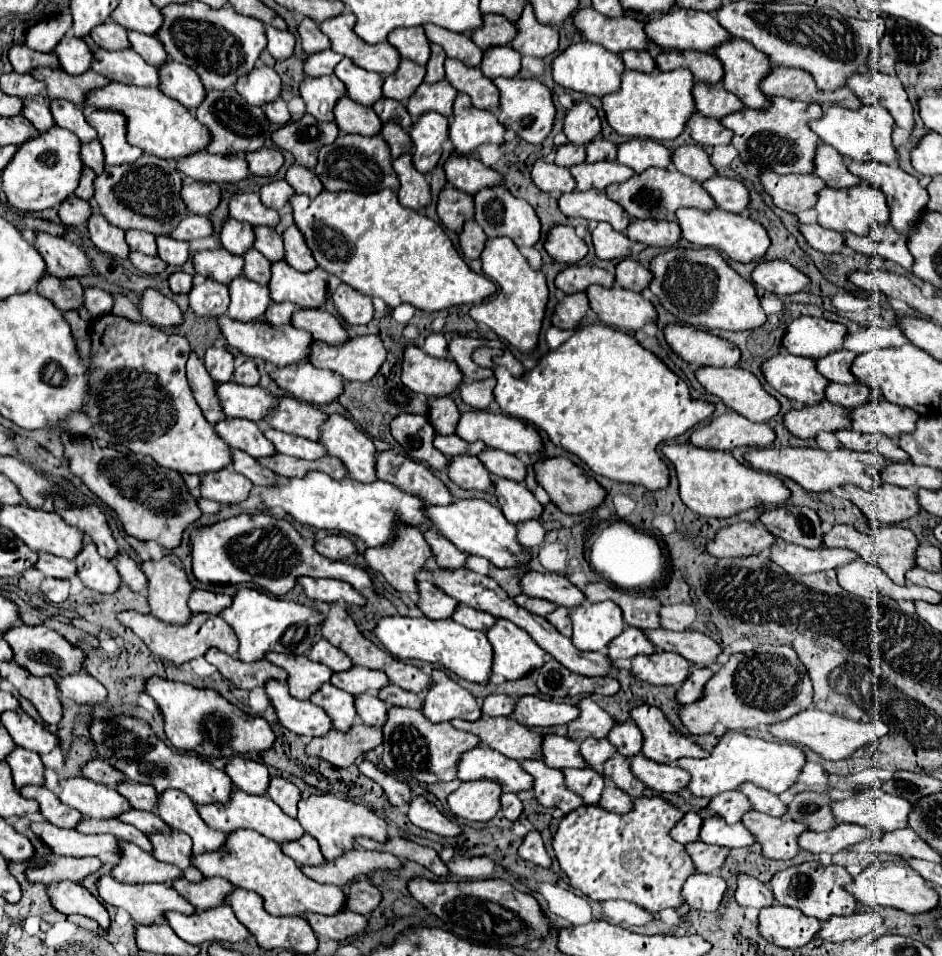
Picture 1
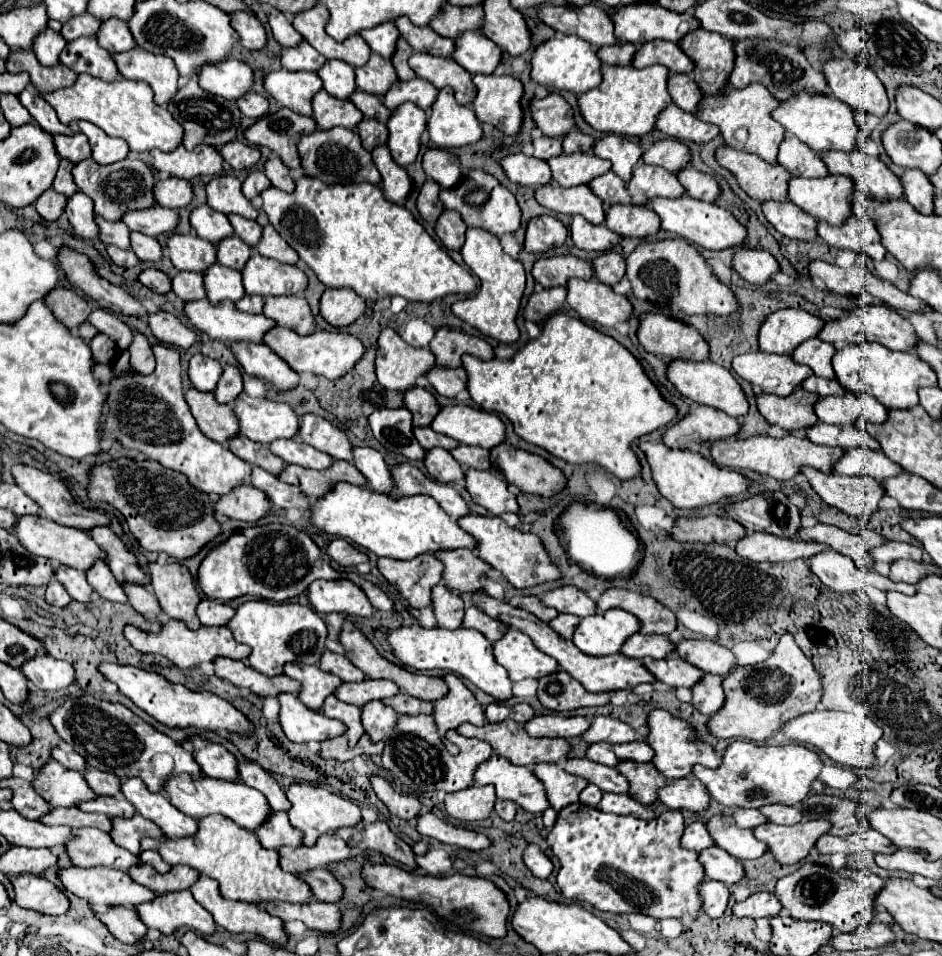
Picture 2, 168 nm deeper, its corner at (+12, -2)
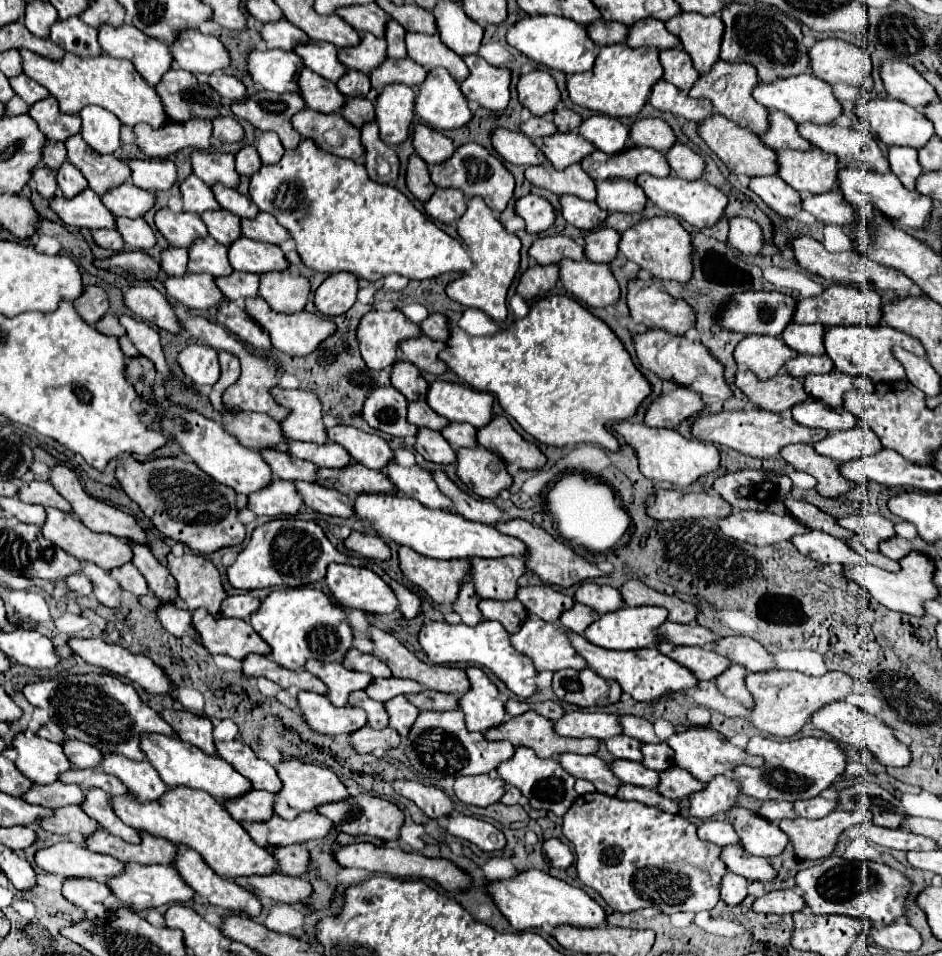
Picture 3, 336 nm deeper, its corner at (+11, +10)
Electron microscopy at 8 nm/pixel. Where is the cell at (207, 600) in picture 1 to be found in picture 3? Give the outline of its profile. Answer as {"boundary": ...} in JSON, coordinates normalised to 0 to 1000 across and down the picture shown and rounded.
{"boundary":[[[264,621],[243,623],[243,626],[239,626],[239,632],[237,632],[237,644],[249,644],[249,646],[264,649],[264,644],[269,640],[273,640],[275,634],[277,634],[277,628],[264,623]]]}

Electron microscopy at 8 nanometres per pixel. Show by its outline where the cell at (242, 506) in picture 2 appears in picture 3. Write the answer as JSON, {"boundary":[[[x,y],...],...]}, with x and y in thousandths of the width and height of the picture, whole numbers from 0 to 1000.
{"boundary":[[[292,502],[286,513],[264,519],[264,533],[273,540],[315,540],[322,529],[322,521],[311,504]]]}

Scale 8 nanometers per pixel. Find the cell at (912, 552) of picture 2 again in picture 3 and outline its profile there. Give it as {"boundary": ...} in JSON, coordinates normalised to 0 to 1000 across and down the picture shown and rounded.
{"boundary":[[[903,538],[897,542],[889,542],[889,548],[903,554],[916,569],[925,567],[925,577],[931,575],[933,567],[950,561],[948,546],[933,538]]]}

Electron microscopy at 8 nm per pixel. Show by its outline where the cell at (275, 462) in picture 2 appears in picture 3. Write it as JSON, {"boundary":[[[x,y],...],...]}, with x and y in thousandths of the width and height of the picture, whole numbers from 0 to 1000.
{"boundary":[[[277,471],[281,483],[286,483],[290,496],[298,502],[322,502],[322,504],[337,504],[337,487],[324,481],[317,481],[307,475],[294,475],[292,471]]]}

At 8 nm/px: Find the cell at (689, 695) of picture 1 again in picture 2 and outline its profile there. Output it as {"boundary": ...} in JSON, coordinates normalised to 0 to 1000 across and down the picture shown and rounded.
{"boundary":[[[747,705],[739,718],[735,718],[735,738],[754,749],[758,747],[766,736],[769,736],[769,724],[766,724],[766,707],[758,707],[758,705]]]}

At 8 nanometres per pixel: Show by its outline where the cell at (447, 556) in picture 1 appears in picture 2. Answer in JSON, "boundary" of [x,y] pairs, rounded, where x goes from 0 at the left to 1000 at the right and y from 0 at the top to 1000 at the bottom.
{"boundary":[[[465,575],[463,584],[471,590],[471,613],[488,621],[512,617],[507,603],[514,600],[520,592],[512,588],[501,575]]]}

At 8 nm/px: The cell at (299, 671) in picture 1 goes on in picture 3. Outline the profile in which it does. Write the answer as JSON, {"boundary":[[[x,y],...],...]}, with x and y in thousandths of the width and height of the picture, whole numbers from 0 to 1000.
{"boundary":[[[328,690],[324,701],[341,709],[349,718],[347,730],[356,738],[370,738],[370,726],[377,722],[387,722],[392,715],[396,715],[394,705],[368,701],[364,695],[347,695],[341,690]]]}

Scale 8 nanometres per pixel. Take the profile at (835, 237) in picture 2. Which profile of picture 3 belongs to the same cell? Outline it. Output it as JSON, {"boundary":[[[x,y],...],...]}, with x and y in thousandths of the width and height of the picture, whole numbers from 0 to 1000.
{"boundary":[[[891,201],[876,203],[857,203],[852,207],[852,218],[861,222],[874,234],[899,236],[910,230],[910,224],[901,211]]]}

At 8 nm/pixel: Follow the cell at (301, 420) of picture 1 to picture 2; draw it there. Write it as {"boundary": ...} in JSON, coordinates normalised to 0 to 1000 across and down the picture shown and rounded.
{"boundary":[[[335,433],[318,435],[314,460],[333,467],[340,473],[350,475],[355,481],[374,481],[374,475],[372,475],[374,464],[369,462],[367,454],[359,446],[350,444],[348,439]]]}

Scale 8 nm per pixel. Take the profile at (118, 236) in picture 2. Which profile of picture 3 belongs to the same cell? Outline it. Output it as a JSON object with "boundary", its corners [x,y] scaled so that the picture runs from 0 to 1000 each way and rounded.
{"boundary":[[[88,199],[80,207],[58,205],[52,211],[54,220],[65,228],[69,236],[80,238],[122,238],[122,226],[107,213],[107,207],[97,199]]]}

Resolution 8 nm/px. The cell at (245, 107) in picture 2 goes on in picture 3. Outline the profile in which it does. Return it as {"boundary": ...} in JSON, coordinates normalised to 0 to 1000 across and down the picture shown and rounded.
{"boundary":[[[235,75],[224,77],[224,79],[220,82],[220,88],[222,88],[226,94],[230,94],[235,100],[239,100],[239,103],[243,103],[243,105],[247,105],[247,107],[258,105],[260,98],[262,98],[262,94],[260,94],[260,90],[258,90],[256,84],[247,82],[247,79],[239,79],[239,77],[235,77]]]}

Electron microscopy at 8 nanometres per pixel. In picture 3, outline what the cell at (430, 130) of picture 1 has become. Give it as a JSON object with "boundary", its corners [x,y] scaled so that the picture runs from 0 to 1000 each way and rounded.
{"boundary":[[[413,88],[407,92],[407,96],[398,105],[398,128],[402,130],[402,142],[409,151],[424,151],[434,140],[434,130],[438,126],[438,98],[441,94],[430,88]]]}

